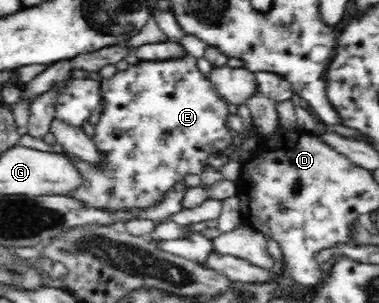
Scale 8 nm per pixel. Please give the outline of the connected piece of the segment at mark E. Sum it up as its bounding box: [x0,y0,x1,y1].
[65,50,234,215]

